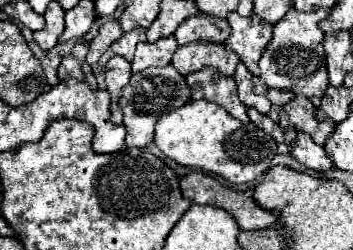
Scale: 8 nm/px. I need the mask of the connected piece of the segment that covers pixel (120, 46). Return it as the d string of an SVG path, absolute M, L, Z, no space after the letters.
M133 29L133 31L125 33L119 41L115 41L115 43L111 45L111 49L113 49L115 55L121 55L121 57L125 57L127 61L133 61L135 45L141 43L141 41L145 41L145 29Z

